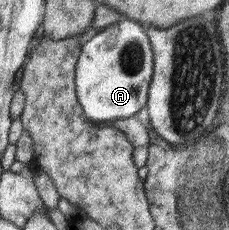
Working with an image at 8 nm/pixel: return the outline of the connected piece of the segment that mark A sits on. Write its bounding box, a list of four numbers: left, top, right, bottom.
[75,18,154,123]

